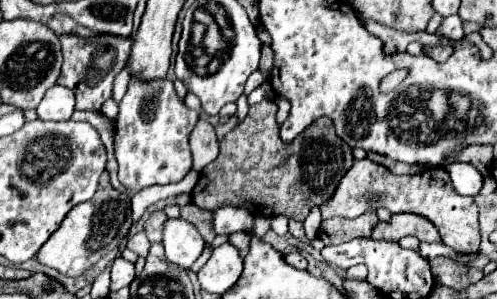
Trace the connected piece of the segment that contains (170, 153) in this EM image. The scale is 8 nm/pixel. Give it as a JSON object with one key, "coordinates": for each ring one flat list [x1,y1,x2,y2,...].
{"coordinates":[[131,80,129,90,125,98,119,102,119,116,115,120,115,158,119,162,119,182,127,188,129,194,139,192,145,186,151,184,171,184,185,178,185,174,191,170,191,150,189,150,189,134,195,128,199,120,199,114,195,110,189,110,175,94,173,82,169,80,153,80,153,82,141,82]]}

